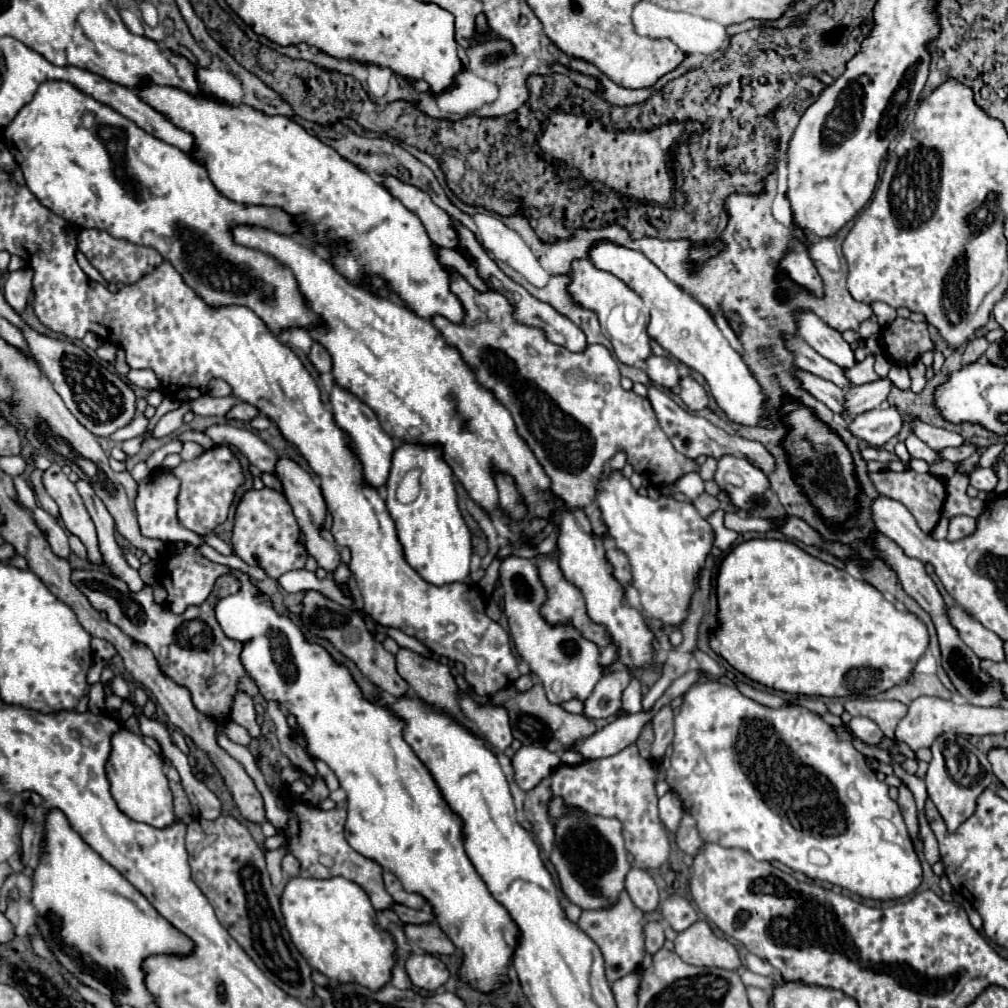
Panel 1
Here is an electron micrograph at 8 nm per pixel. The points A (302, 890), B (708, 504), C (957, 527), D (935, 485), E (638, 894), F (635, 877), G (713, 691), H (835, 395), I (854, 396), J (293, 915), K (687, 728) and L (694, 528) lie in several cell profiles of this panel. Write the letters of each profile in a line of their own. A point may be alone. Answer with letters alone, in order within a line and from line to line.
A J
B
C
D
E F
G K
H
I
L

